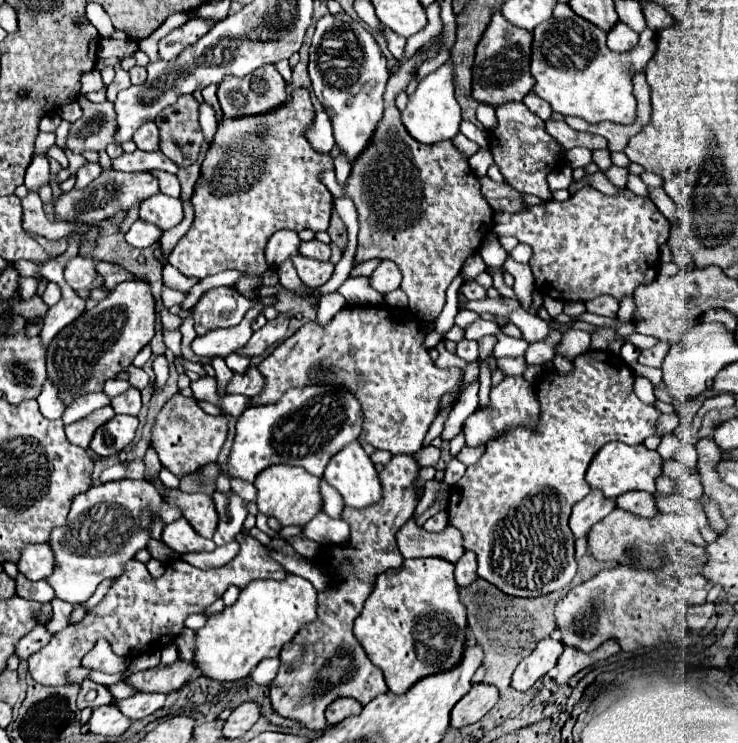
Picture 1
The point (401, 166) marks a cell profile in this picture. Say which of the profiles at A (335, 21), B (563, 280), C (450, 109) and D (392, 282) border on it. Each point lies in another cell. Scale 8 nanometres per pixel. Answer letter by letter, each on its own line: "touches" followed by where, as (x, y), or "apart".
A: touches (379, 120)
B: touches (492, 221)
C: touches (417, 138)
D: touches (397, 267)

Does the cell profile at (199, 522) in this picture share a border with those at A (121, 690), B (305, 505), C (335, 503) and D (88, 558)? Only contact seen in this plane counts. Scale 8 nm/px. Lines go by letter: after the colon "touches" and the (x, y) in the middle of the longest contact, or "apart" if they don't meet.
A: apart
B: apart
C: apart
D: touches (175, 507)

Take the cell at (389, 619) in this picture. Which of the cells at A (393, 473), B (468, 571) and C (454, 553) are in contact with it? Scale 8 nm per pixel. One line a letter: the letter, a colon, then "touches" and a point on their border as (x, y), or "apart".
A: touches (360, 613)
B: touches (455, 578)
C: touches (432, 556)

